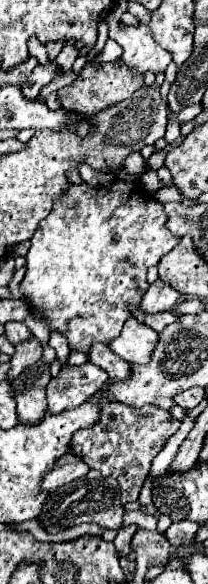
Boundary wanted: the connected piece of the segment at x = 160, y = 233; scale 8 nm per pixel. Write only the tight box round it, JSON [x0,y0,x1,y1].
[21,179,181,353]

